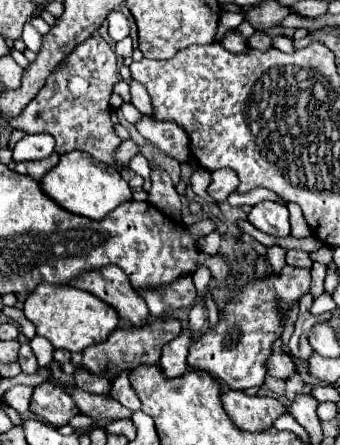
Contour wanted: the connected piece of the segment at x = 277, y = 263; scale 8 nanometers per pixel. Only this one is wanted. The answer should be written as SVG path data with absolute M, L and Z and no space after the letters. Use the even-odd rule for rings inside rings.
M280 245L268 247L270 267L272 267L272 273L274 273L274 275L280 275L280 271L282 271L282 267L284 267L284 255L286 255L286 249L284 249L284 247L280 247Z

